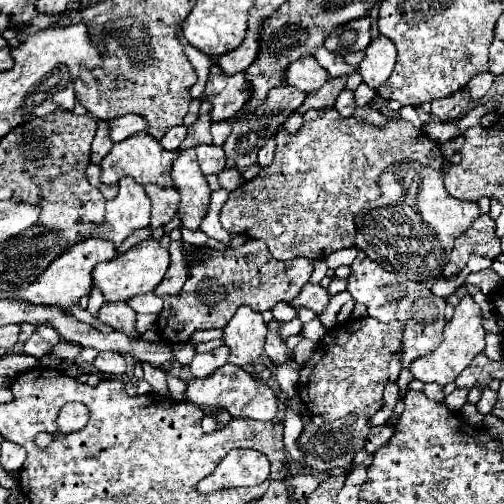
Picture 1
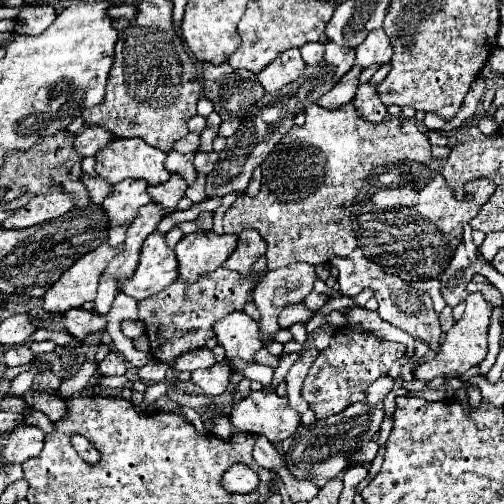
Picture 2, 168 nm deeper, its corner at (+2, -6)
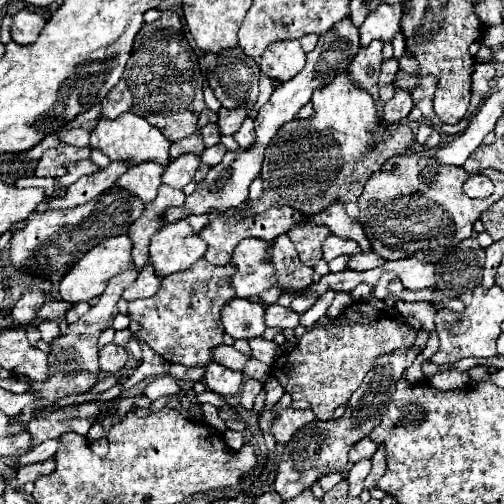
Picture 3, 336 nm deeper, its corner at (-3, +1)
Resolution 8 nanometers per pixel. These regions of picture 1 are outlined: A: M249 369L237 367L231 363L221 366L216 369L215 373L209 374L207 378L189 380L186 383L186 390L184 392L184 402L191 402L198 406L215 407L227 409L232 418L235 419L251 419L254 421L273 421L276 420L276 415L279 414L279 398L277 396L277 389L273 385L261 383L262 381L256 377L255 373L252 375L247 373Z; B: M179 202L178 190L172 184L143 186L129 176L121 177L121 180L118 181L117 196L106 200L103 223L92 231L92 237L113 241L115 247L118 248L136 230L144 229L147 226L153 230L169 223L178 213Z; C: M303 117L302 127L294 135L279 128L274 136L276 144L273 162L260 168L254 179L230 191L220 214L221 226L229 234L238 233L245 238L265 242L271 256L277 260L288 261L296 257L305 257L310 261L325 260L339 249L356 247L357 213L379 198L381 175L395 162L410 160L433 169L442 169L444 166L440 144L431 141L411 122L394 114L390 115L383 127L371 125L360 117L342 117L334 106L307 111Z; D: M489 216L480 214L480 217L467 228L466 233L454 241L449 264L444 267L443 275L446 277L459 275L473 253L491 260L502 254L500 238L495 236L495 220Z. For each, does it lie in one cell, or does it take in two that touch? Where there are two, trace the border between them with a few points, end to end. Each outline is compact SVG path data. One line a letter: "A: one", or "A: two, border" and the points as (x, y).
A: one
B: two, border (144, 186), (144, 191), (151, 206), (149, 211), (150, 225)
C: one
D: one

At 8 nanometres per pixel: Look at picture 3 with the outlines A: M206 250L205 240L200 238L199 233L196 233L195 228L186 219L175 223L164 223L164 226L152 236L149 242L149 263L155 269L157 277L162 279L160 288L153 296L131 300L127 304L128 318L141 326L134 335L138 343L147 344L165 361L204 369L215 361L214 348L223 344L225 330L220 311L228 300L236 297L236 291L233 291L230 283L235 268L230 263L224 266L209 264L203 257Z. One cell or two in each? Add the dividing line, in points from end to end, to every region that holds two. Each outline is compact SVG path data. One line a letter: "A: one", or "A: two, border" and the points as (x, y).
A: two, border (202, 257), (186, 269), (168, 274), (162, 279)

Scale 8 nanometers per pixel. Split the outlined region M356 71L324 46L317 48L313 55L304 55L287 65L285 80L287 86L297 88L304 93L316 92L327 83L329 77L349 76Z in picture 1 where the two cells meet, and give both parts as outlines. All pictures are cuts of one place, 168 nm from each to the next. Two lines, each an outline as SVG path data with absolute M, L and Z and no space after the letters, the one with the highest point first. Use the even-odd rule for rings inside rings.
M324 46L317 48L315 52L313 52L312 57L315 57L317 63L326 69L331 77L347 77L356 71L354 67L345 63L342 56L337 56L335 53L327 50Z
M304 55L287 65L285 69L287 86L297 88L304 93L316 92L329 79L329 73L321 67L315 57Z

